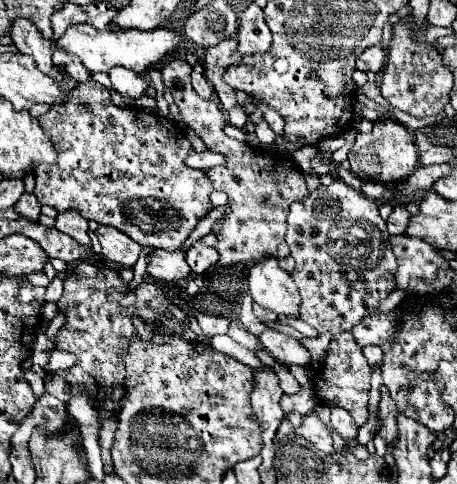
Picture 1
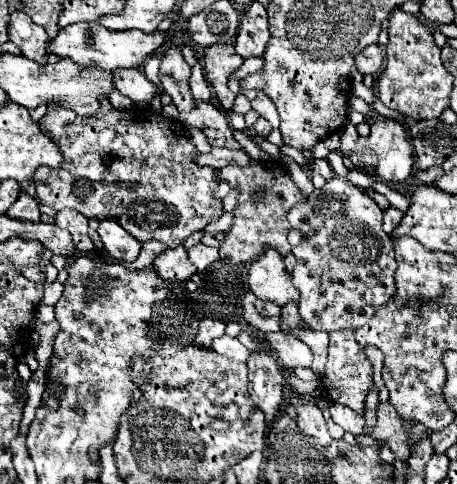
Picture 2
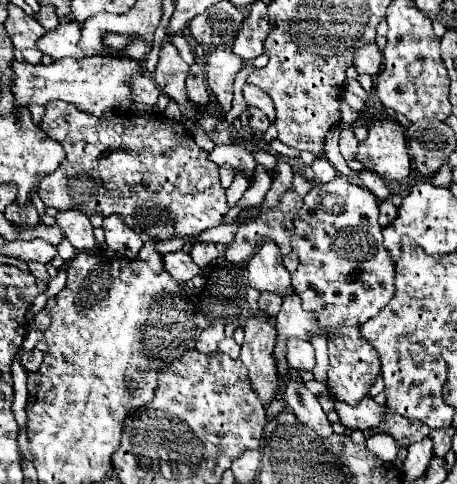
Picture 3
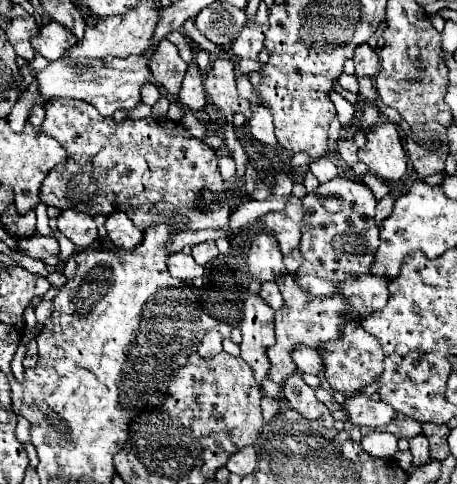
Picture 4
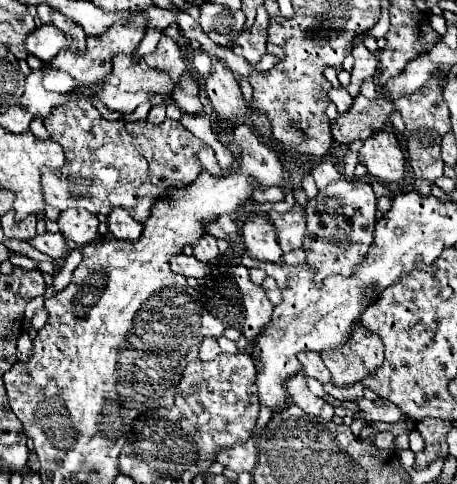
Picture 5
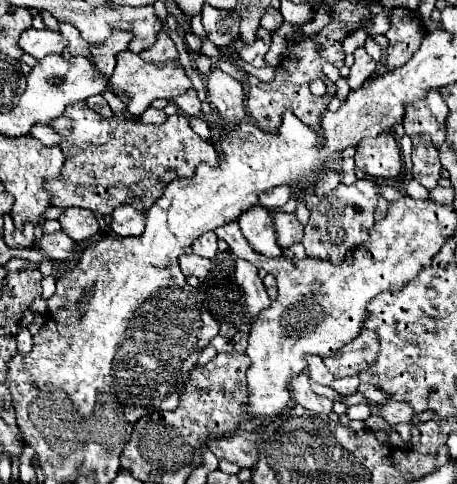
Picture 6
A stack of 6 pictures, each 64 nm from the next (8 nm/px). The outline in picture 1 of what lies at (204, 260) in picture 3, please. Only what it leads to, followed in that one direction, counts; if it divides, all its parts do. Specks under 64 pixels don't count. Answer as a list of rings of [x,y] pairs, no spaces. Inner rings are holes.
[[[196,242],[190,252],[186,254],[188,266],[192,270],[192,274],[202,274],[204,270],[208,270],[210,266],[214,266],[218,262],[218,252],[202,242]]]

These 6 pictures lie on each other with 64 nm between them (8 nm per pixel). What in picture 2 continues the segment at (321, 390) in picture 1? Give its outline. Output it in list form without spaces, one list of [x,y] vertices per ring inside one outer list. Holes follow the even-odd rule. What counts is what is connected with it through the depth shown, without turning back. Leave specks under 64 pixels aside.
[[[338,330],[330,334],[330,346],[328,346],[328,362],[326,372],[322,378],[322,390],[328,394],[326,398],[332,402],[338,402],[342,406],[352,408],[354,412],[364,412],[364,400],[374,384],[372,380],[372,364],[368,362],[364,348],[356,342],[352,330]]]

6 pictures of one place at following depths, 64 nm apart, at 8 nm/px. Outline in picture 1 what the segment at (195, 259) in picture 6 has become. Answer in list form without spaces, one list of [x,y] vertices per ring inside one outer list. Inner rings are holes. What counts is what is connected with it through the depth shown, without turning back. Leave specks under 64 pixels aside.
[[[154,250],[152,256],[148,258],[146,272],[156,282],[182,282],[190,276],[186,254],[182,254],[180,250],[176,252]]]

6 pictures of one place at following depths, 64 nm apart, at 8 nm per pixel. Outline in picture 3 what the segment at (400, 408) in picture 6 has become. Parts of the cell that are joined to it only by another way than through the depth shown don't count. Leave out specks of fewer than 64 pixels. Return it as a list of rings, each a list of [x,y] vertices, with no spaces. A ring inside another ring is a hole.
[[[364,398],[362,402],[358,402],[356,406],[344,404],[344,402],[336,402],[334,404],[334,412],[338,414],[338,420],[344,428],[348,430],[368,430],[378,426],[384,420],[384,406],[376,404],[374,398]]]

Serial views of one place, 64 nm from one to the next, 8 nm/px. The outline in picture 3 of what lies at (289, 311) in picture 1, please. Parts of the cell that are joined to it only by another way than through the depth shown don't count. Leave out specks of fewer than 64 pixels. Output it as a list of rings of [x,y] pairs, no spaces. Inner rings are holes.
[[[272,242],[258,246],[256,254],[248,262],[248,284],[258,292],[274,292],[278,296],[294,294],[290,284],[290,272],[282,264],[280,248]]]

